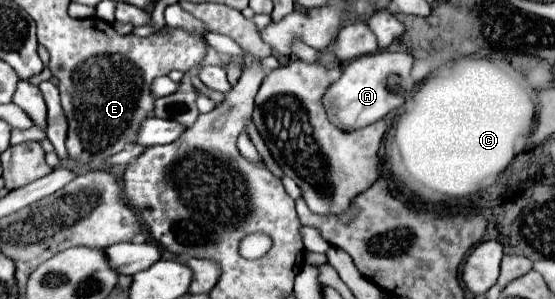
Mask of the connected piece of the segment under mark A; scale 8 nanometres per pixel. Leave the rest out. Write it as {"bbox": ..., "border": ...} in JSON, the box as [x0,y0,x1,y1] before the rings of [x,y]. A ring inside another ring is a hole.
{"bbox":[324,51,414,131],"border":[[[378,51],[378,53],[370,53],[370,55],[354,59],[344,69],[342,77],[326,91],[326,97],[324,97],[324,103],[330,111],[334,125],[344,131],[362,129],[378,119],[384,119],[392,109],[402,107],[406,99],[400,93],[390,91],[386,79],[390,75],[398,75],[404,81],[404,85],[408,83],[408,87],[412,89],[414,87],[410,77],[412,63],[414,63],[414,57],[410,53],[390,53],[390,51]]]}

